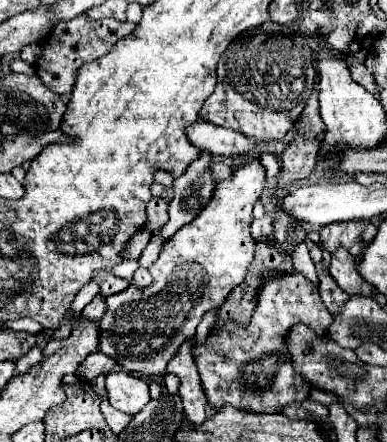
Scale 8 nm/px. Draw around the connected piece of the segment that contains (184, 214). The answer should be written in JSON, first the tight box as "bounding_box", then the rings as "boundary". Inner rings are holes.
{"bounding_box":[139,152,215,268],"boundary":[[[201,152],[199,160],[195,160],[193,164],[189,164],[189,170],[187,170],[183,176],[175,178],[175,182],[173,182],[175,196],[173,196],[173,200],[169,202],[169,222],[161,228],[159,234],[153,234],[149,246],[145,248],[143,256],[139,258],[139,266],[141,266],[141,268],[149,268],[151,262],[155,262],[155,260],[159,258],[159,252],[161,252],[163,242],[165,242],[173,232],[177,232],[181,226],[185,226],[187,222],[191,222],[191,220],[205,208],[205,204],[209,202],[211,192],[213,192],[213,188],[215,188],[215,182],[211,180],[207,166],[209,166],[209,152]]]}

